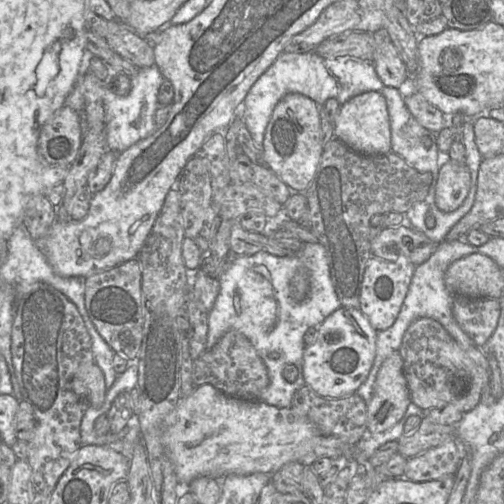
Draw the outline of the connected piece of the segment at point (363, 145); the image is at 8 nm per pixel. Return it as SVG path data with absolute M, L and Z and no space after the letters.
M365 92L342 104L333 127L334 138L357 153L382 155L391 151L391 128L386 99L379 92Z

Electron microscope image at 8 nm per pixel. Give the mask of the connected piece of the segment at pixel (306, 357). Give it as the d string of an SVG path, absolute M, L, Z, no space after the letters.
M339 307L319 326L315 342L303 352L303 378L317 395L342 398L356 392L372 367L377 332L357 308Z

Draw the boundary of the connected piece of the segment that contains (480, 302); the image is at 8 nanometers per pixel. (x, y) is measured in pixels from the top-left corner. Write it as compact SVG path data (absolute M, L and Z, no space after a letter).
M453 295L452 313L460 328L482 348L493 334L500 315L497 299L473 299Z

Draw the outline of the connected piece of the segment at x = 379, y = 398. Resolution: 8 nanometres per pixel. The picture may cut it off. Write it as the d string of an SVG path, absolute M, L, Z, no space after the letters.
M398 350L386 358L378 370L367 409L367 431L370 434L392 428L403 417L411 401L402 365Z

